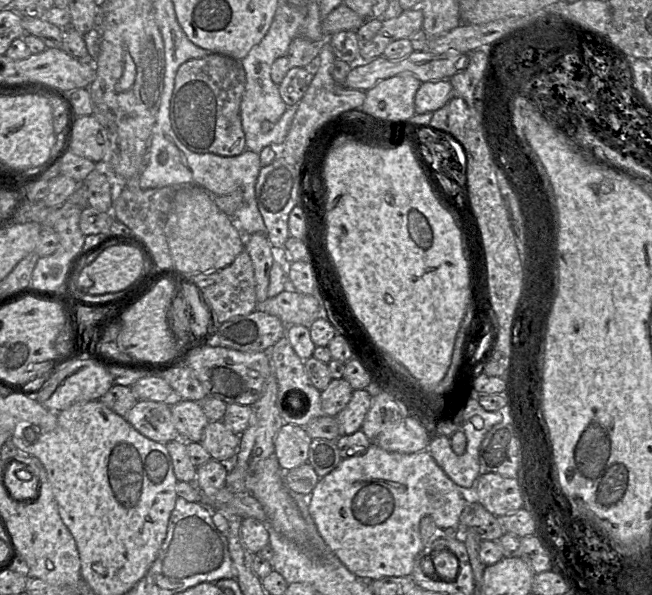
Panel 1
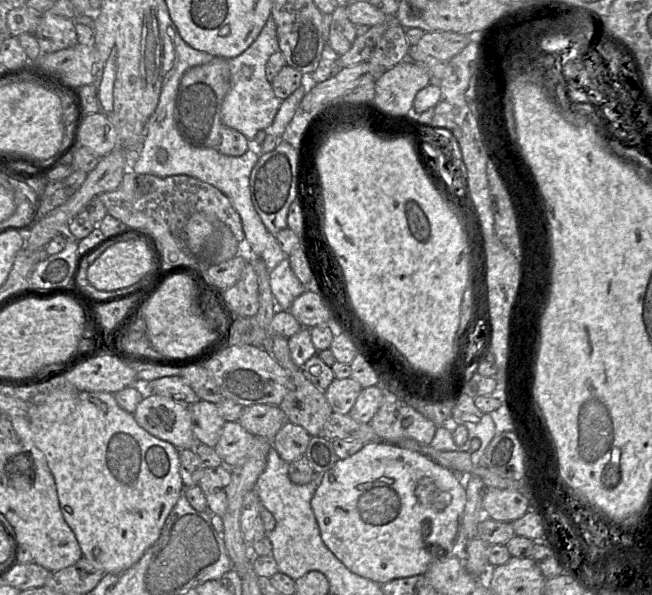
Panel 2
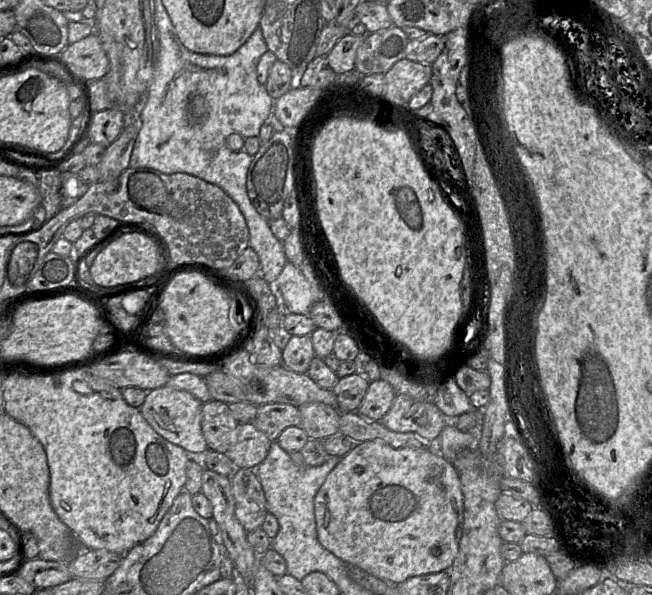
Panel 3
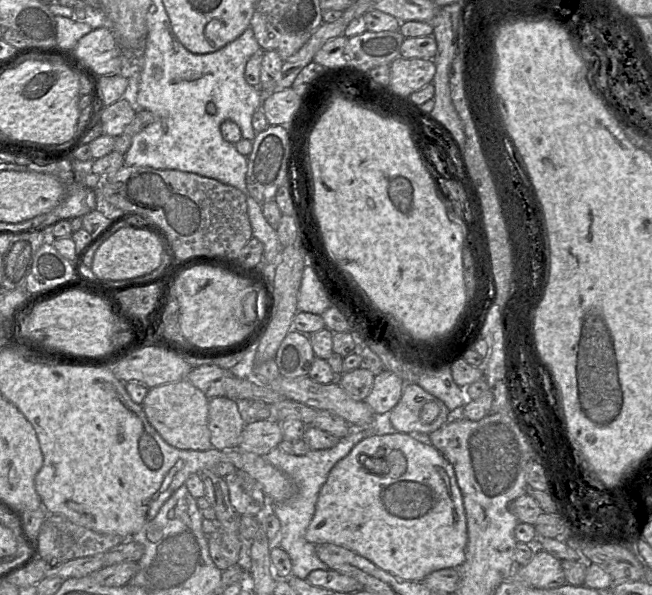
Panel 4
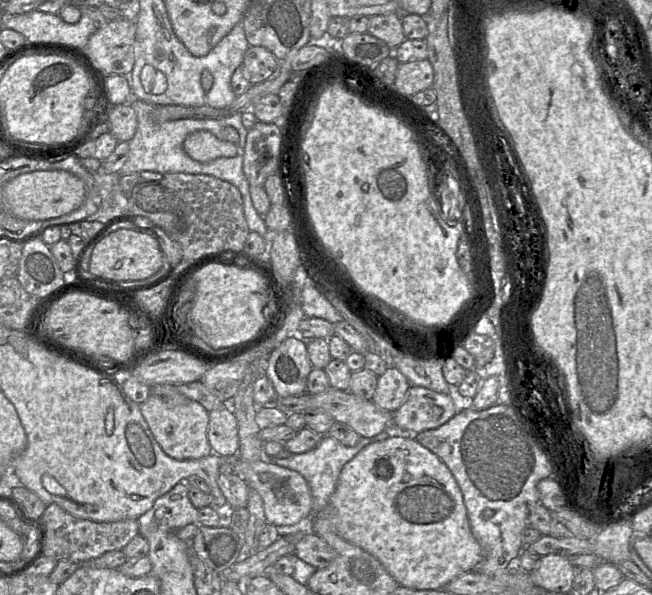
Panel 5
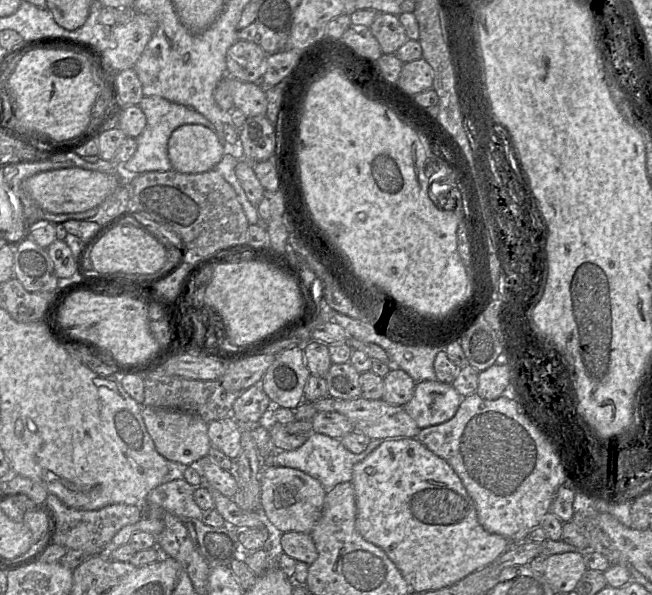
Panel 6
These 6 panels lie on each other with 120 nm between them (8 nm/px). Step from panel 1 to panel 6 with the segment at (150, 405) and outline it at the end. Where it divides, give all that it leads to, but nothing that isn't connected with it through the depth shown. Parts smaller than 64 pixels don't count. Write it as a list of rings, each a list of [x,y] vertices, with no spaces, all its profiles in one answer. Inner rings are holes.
[[[141,406],[141,415],[157,452],[166,460],[189,466],[208,455],[208,423],[199,416],[179,409]]]

